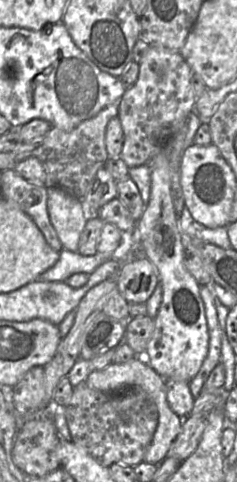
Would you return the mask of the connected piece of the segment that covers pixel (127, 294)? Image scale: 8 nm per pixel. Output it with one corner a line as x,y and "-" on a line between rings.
147,257
123,262
117,274
117,288
129,303
146,303
158,283
156,268

